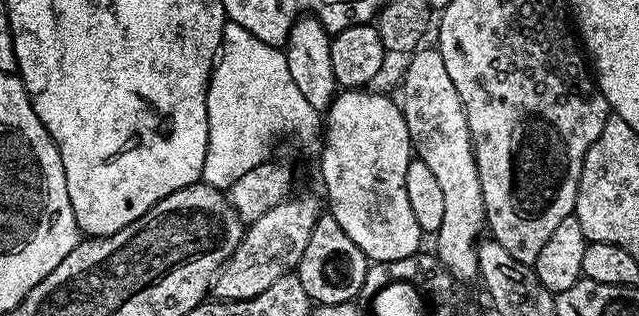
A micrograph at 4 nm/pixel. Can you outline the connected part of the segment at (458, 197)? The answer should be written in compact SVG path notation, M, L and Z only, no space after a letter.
M421 46L407 57L408 69L404 72L404 89L398 95L398 103L415 155L430 166L446 202L442 205L446 209L442 213L442 226L434 233L434 255L457 281L475 281L480 270L476 246L486 228L478 166L462 98L458 98L458 90L454 90L454 82L446 74L439 47L431 47Z

